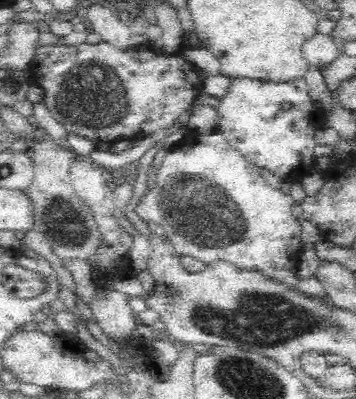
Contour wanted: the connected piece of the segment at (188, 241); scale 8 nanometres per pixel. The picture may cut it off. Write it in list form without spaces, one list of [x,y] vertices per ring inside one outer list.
[[[215,131],[210,134],[199,135],[198,141],[194,142],[194,144],[186,144],[186,146],[181,145],[172,148],[166,151],[162,161],[160,168],[156,170],[156,181],[154,182],[154,185],[141,196],[140,203],[135,208],[135,212],[142,221],[161,226],[165,230],[167,238],[180,257],[188,255],[192,258],[196,258],[196,260],[205,262],[207,265],[216,261],[226,260],[232,264],[236,264],[238,268],[256,268],[257,270],[262,270],[263,274],[273,278],[273,280],[281,281],[284,284],[299,290],[299,292],[303,292],[303,294],[308,297],[324,296],[325,288],[315,276],[300,280],[298,274],[296,274],[296,266],[298,266],[298,258],[300,256],[301,244],[303,242],[300,241],[302,229],[300,228],[298,219],[292,214],[292,197],[289,194],[282,192],[282,190],[272,188],[272,186],[264,180],[262,170],[250,163],[249,160],[246,160],[246,157],[237,148],[234,148],[221,132]]]

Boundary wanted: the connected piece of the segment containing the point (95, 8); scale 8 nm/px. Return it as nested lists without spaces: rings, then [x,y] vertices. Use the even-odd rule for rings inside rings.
[[[98,3],[92,4],[87,10],[87,18],[92,23],[95,33],[106,42],[119,50],[128,50],[136,46],[144,46],[147,36],[137,36],[130,27],[121,22],[116,10],[103,7]]]

